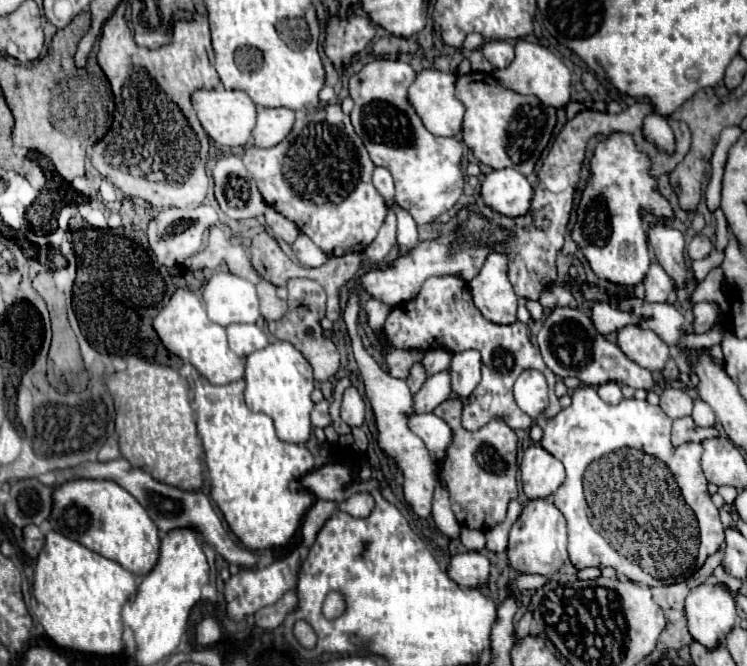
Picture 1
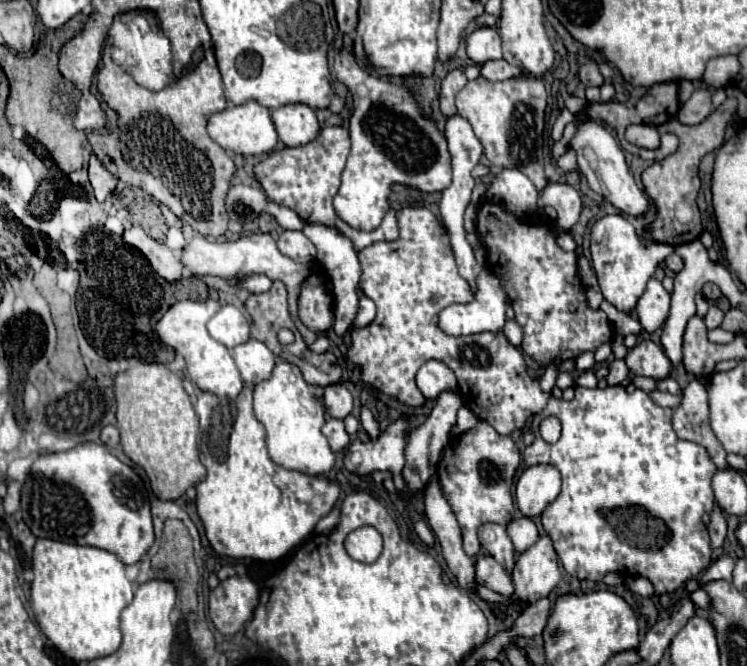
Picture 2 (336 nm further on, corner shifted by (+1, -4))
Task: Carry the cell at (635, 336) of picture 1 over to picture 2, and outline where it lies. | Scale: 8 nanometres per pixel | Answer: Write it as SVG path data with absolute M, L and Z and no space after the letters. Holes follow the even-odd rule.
M651 340L639 342L635 348L631 348L625 362L633 374L649 376L653 380L667 378L671 372L669 358L661 350L661 346L651 342Z

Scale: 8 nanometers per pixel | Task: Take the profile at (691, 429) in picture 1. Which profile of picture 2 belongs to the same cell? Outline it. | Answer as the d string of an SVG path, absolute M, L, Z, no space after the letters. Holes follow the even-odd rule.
M691 380L689 386L683 390L683 402L673 412L673 430L677 438L701 444L709 452L717 468L727 466L727 452L709 424L709 398L701 380Z

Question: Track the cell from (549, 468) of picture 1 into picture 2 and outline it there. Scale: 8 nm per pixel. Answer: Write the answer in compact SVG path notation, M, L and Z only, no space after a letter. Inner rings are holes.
M535 464L523 470L515 484L517 506L523 516L539 516L561 492L561 474L549 464Z

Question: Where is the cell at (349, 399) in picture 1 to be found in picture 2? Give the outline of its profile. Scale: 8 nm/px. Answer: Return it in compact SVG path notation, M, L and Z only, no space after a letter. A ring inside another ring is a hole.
M331 384L325 388L323 404L325 404L325 410L329 416L343 420L353 410L353 396L343 384Z

